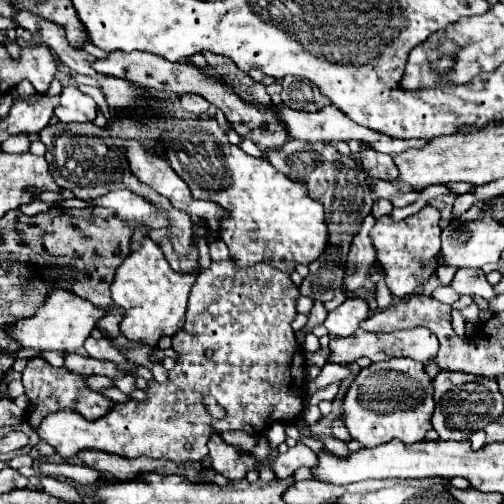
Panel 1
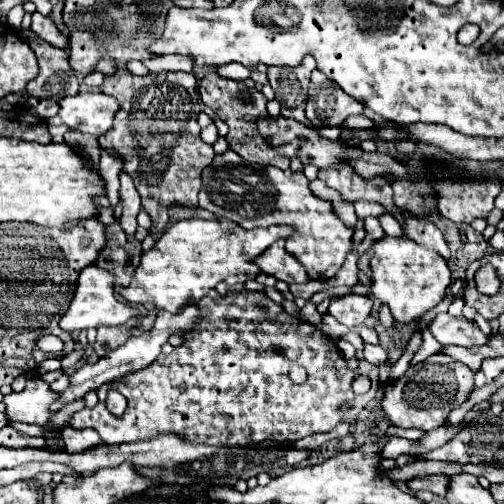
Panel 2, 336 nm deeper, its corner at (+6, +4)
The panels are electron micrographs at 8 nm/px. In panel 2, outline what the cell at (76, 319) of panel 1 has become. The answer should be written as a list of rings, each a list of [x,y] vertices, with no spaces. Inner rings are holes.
[[[95,264],[81,270],[71,306],[61,316],[61,328],[67,330],[67,332],[75,332],[75,330],[89,330],[89,328],[99,328],[99,326],[121,326],[129,318],[137,316],[139,314],[137,308],[131,308],[129,304],[123,304],[115,298],[113,286],[115,286],[113,274],[109,274],[107,270],[97,268]]]

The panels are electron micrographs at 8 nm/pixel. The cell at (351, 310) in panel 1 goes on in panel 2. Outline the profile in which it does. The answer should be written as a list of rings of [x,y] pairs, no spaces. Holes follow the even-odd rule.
[[[349,294],[339,300],[333,300],[329,306],[329,314],[339,322],[345,324],[347,328],[355,328],[363,324],[363,320],[371,314],[371,298],[359,296],[359,294]]]

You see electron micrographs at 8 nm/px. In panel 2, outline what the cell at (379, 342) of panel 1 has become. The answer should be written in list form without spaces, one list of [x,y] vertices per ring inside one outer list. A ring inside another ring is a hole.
[[[439,314],[431,322],[429,330],[443,346],[445,344],[455,344],[455,346],[465,346],[465,348],[485,346],[495,336],[495,334],[481,332],[481,328],[475,322],[467,318],[453,318],[451,314]]]

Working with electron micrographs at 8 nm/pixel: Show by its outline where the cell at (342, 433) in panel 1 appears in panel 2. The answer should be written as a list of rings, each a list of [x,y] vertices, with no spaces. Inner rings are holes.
[[[209,290],[209,296],[197,300],[197,306],[203,310],[203,320],[197,330],[185,336],[185,342],[169,356],[159,356],[149,368],[139,370],[135,374],[127,374],[123,380],[103,386],[97,391],[99,398],[93,410],[83,408],[71,418],[73,428],[93,428],[107,444],[121,444],[121,442],[135,442],[135,440],[149,440],[161,432],[165,434],[179,434],[191,442],[203,438],[203,444],[223,448],[227,456],[237,456],[241,446],[259,444],[263,440],[285,442],[285,440],[299,440],[311,436],[313,432],[327,432],[337,426],[345,416],[339,412],[343,404],[349,404],[351,410],[347,418],[353,422],[355,416],[375,400],[381,392],[381,378],[373,376],[379,374],[379,368],[365,362],[359,370],[351,370],[345,364],[345,358],[337,344],[325,336],[317,326],[307,324],[295,316],[289,316],[279,304],[269,300],[263,292],[229,292],[227,296],[219,296],[215,290]],[[275,346],[283,348],[283,354],[275,352]],[[289,364],[299,364],[307,370],[307,382],[293,384],[289,378]],[[359,372],[367,372],[373,380],[371,390],[367,394],[357,396],[351,388],[353,376]],[[109,390],[119,390],[127,398],[127,410],[123,416],[115,418],[105,408],[105,398]]]

